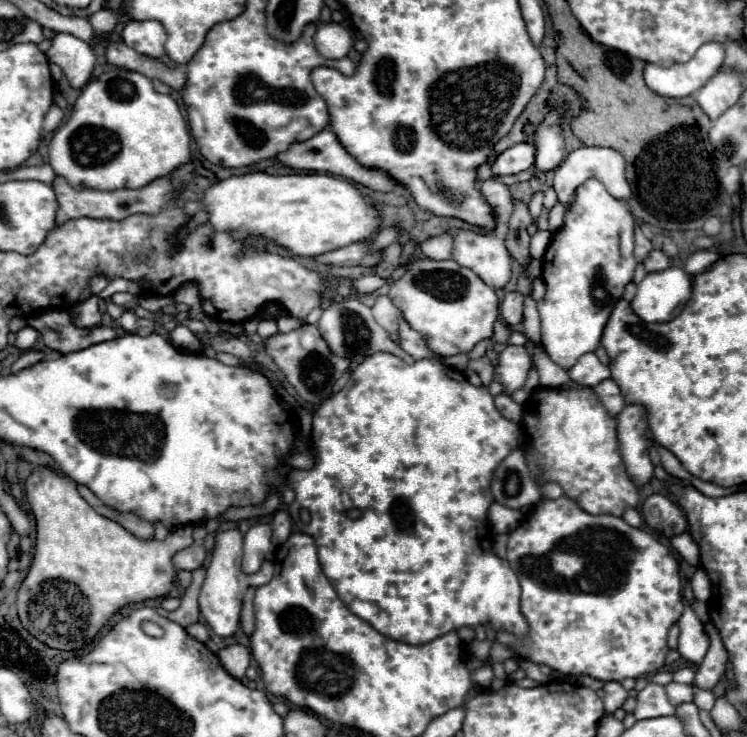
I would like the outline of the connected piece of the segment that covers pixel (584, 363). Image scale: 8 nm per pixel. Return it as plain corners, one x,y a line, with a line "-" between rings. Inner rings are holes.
584,353
576,361
576,365
568,369
568,375
578,385
594,387
594,385
598,385
598,383
602,383
604,379
610,377
610,369
606,365
602,365
600,359
594,353

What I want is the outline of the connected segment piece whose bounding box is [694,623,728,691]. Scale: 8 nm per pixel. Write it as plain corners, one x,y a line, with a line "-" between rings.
706,623
706,633
710,637
710,647
708,647
708,653
704,655
698,671
696,671
694,687
712,691
726,671
728,651
726,651
726,647
718,635
718,629
712,623

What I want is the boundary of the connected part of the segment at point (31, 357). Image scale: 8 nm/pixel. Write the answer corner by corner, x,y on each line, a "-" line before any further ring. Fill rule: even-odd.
22,353
22,355
20,355
20,359
12,365
12,371
14,371
14,373
18,373
20,369
26,369
28,365
34,365
34,363
42,361
42,359
46,359
46,355
44,355
44,353

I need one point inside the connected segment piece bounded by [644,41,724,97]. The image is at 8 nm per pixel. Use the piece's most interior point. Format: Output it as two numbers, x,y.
681,79

